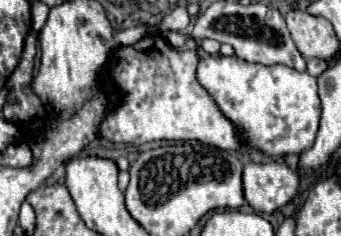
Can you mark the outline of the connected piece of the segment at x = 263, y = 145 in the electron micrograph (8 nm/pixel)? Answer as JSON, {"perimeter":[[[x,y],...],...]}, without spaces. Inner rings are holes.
{"perimeter":[[[204,56],[198,62],[196,78],[202,84],[202,88],[212,96],[212,100],[218,104],[220,112],[236,126],[238,138],[248,148],[266,154],[266,156],[288,156],[288,154],[300,154],[308,148],[312,148],[318,122],[320,122],[320,98],[318,98],[318,86],[316,78],[308,72],[292,70],[284,64],[254,64],[244,62],[236,56]]]}

